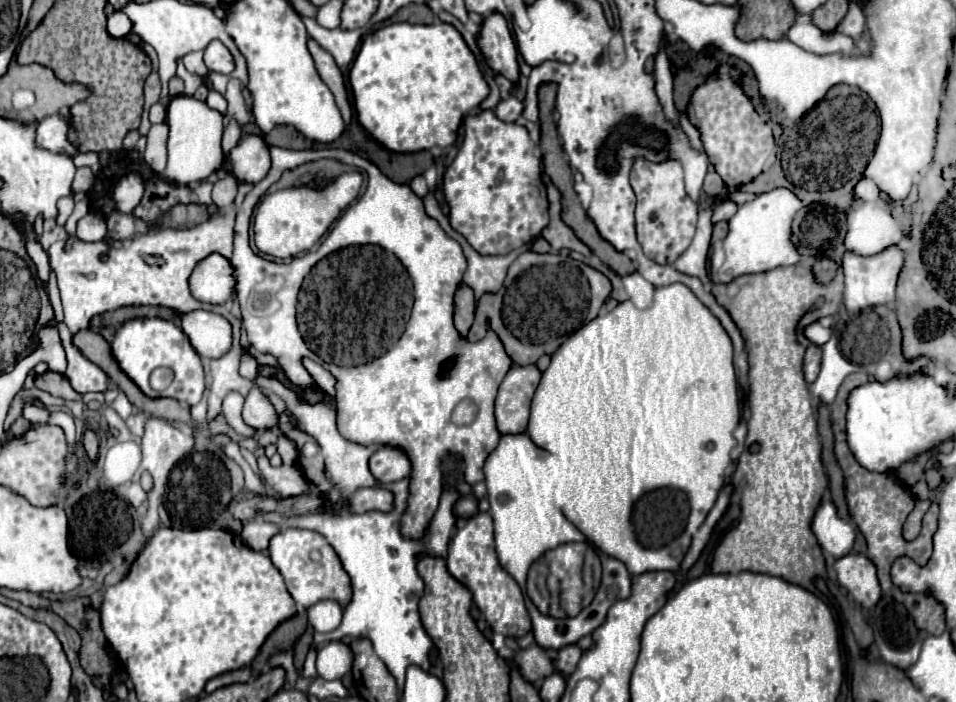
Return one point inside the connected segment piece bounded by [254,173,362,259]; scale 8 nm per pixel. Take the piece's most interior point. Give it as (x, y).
(287, 223)

